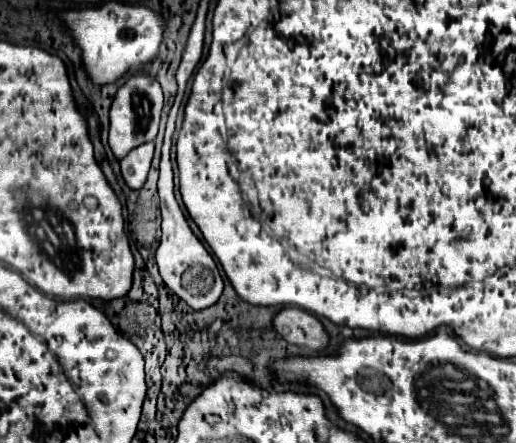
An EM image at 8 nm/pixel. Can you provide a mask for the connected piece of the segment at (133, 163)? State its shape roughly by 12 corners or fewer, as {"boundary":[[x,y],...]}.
{"boundary":[[153,141],[141,143],[121,159],[121,173],[131,189],[143,187]]}

